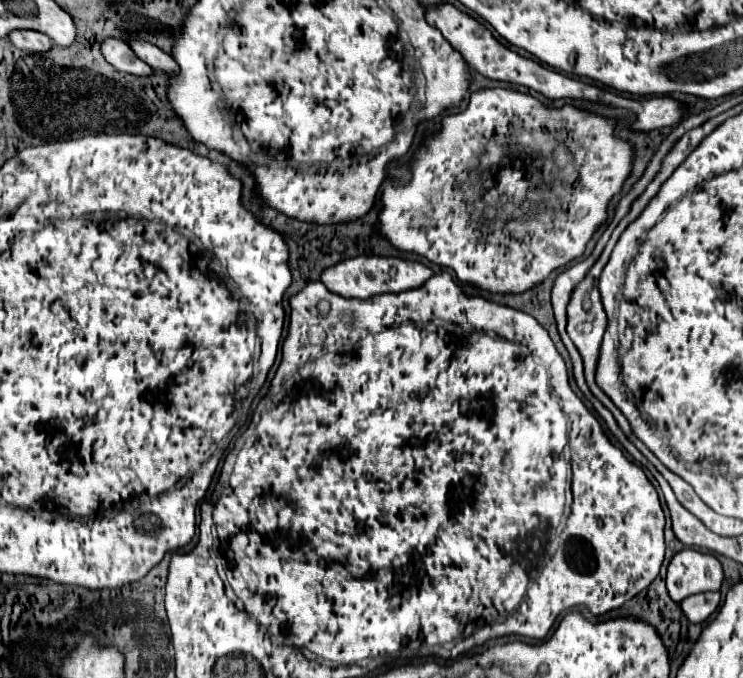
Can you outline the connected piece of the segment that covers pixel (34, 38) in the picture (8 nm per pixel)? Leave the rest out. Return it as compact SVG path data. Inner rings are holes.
M22 29L22 31L14 31L10 33L8 37L18 49L24 49L24 51L50 51L52 49L52 39L38 33L38 31L28 31L28 29Z

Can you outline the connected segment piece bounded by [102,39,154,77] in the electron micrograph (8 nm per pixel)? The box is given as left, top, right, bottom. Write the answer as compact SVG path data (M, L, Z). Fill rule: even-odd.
M120 39L104 41L102 53L104 53L106 61L110 61L118 71L132 73L138 77L154 75L154 69L150 65L146 65L142 59L138 59L138 55L130 49L130 45L126 41L120 41Z

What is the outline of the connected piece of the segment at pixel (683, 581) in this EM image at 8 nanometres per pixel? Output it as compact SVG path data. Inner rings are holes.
M682 549L668 565L666 587L670 597L680 603L696 593L718 591L722 579L724 571L714 555L700 553L696 549Z

